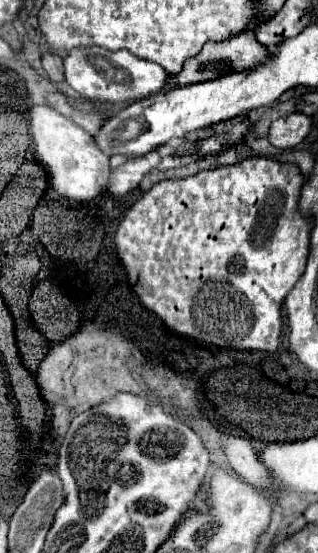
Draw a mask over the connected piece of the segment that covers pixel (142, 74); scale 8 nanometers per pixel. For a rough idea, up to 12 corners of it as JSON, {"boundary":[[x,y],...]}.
{"boundary":[[76,48],[70,88],[90,102],[158,94],[168,72],[126,50]]}

